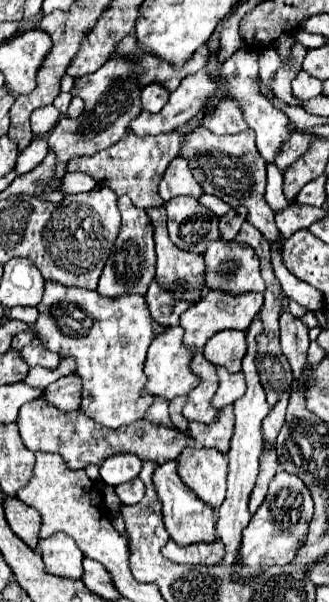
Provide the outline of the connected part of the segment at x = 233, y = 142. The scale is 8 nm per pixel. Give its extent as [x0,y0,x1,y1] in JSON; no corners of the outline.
[181,127,279,241]

